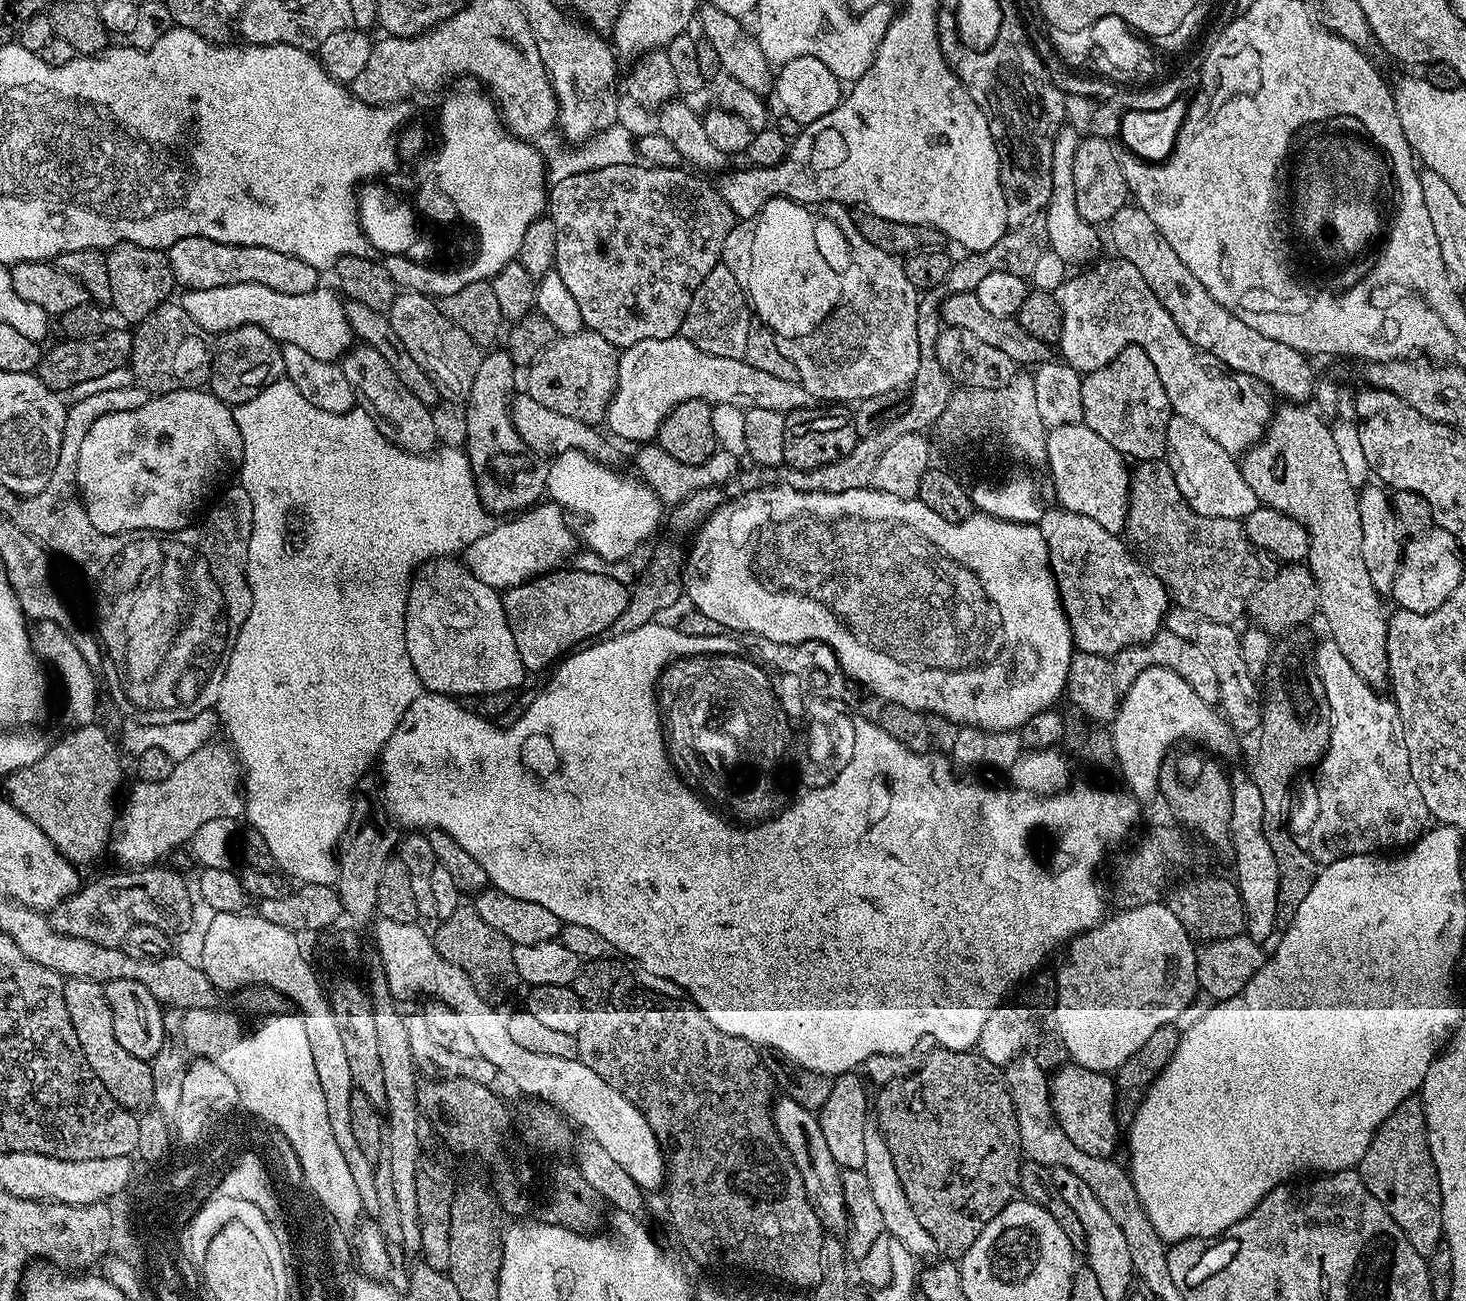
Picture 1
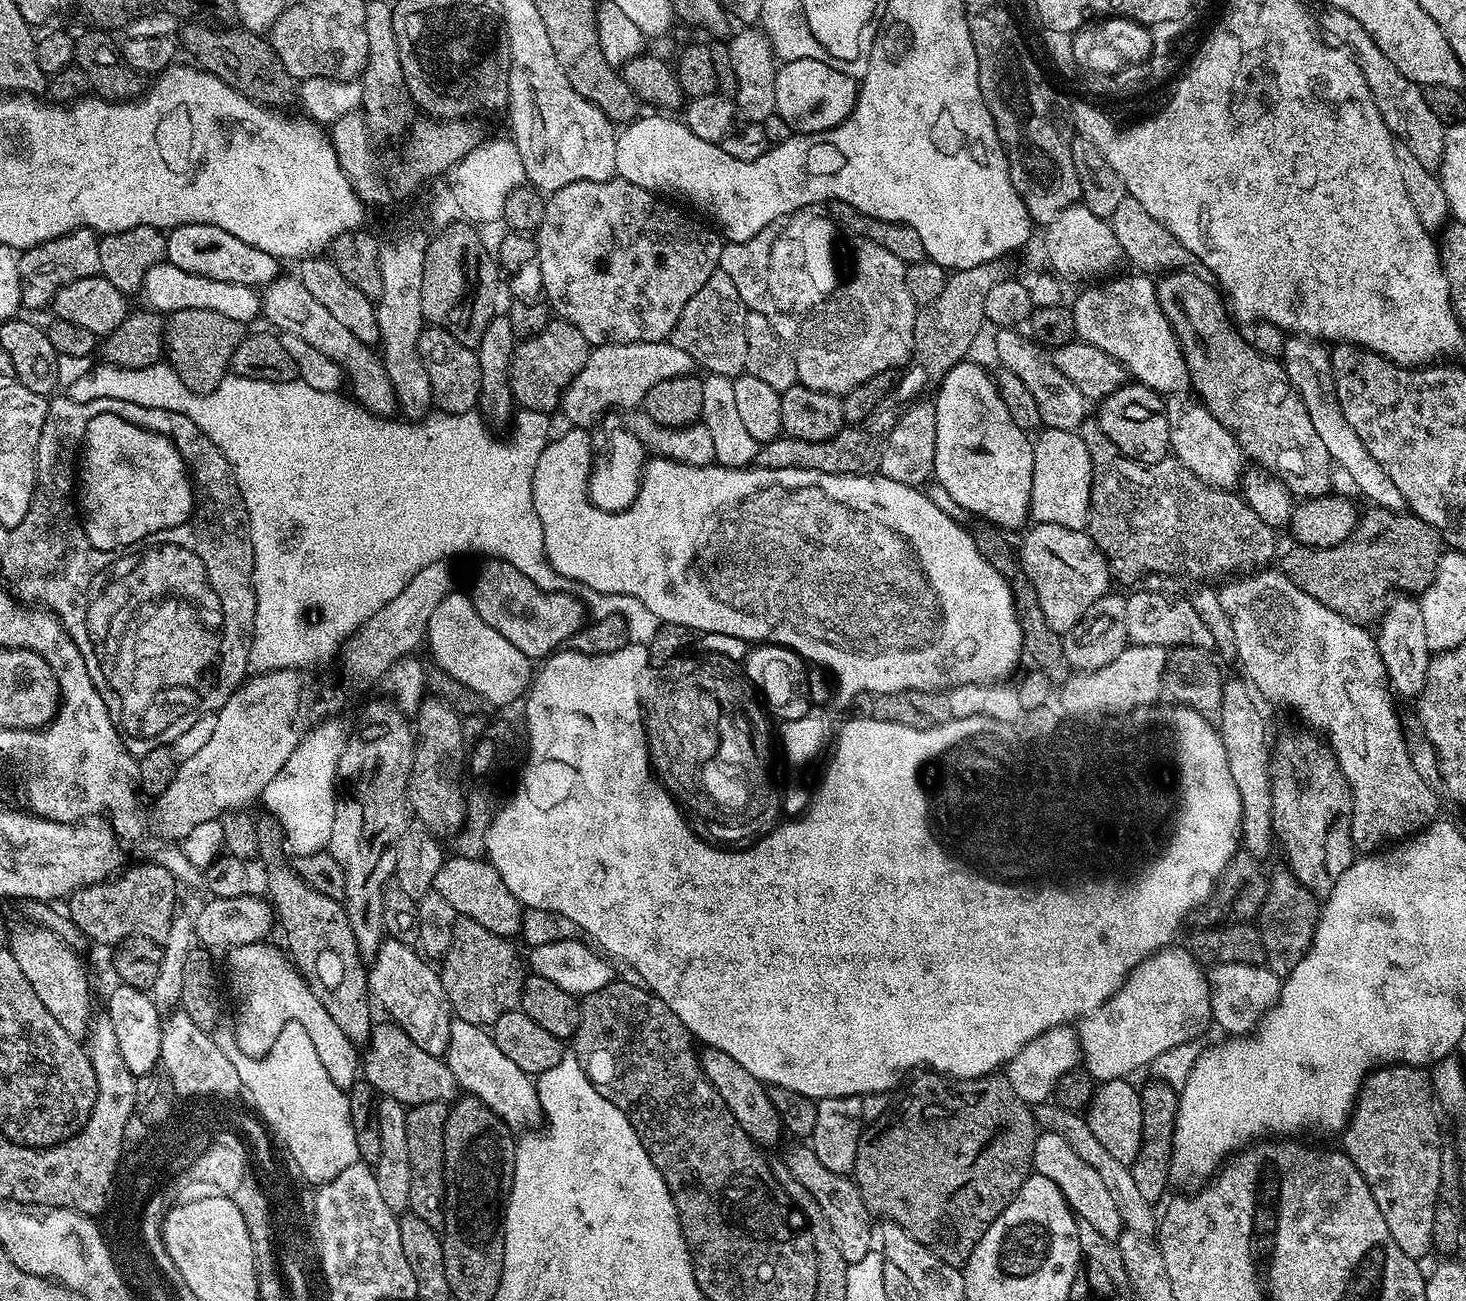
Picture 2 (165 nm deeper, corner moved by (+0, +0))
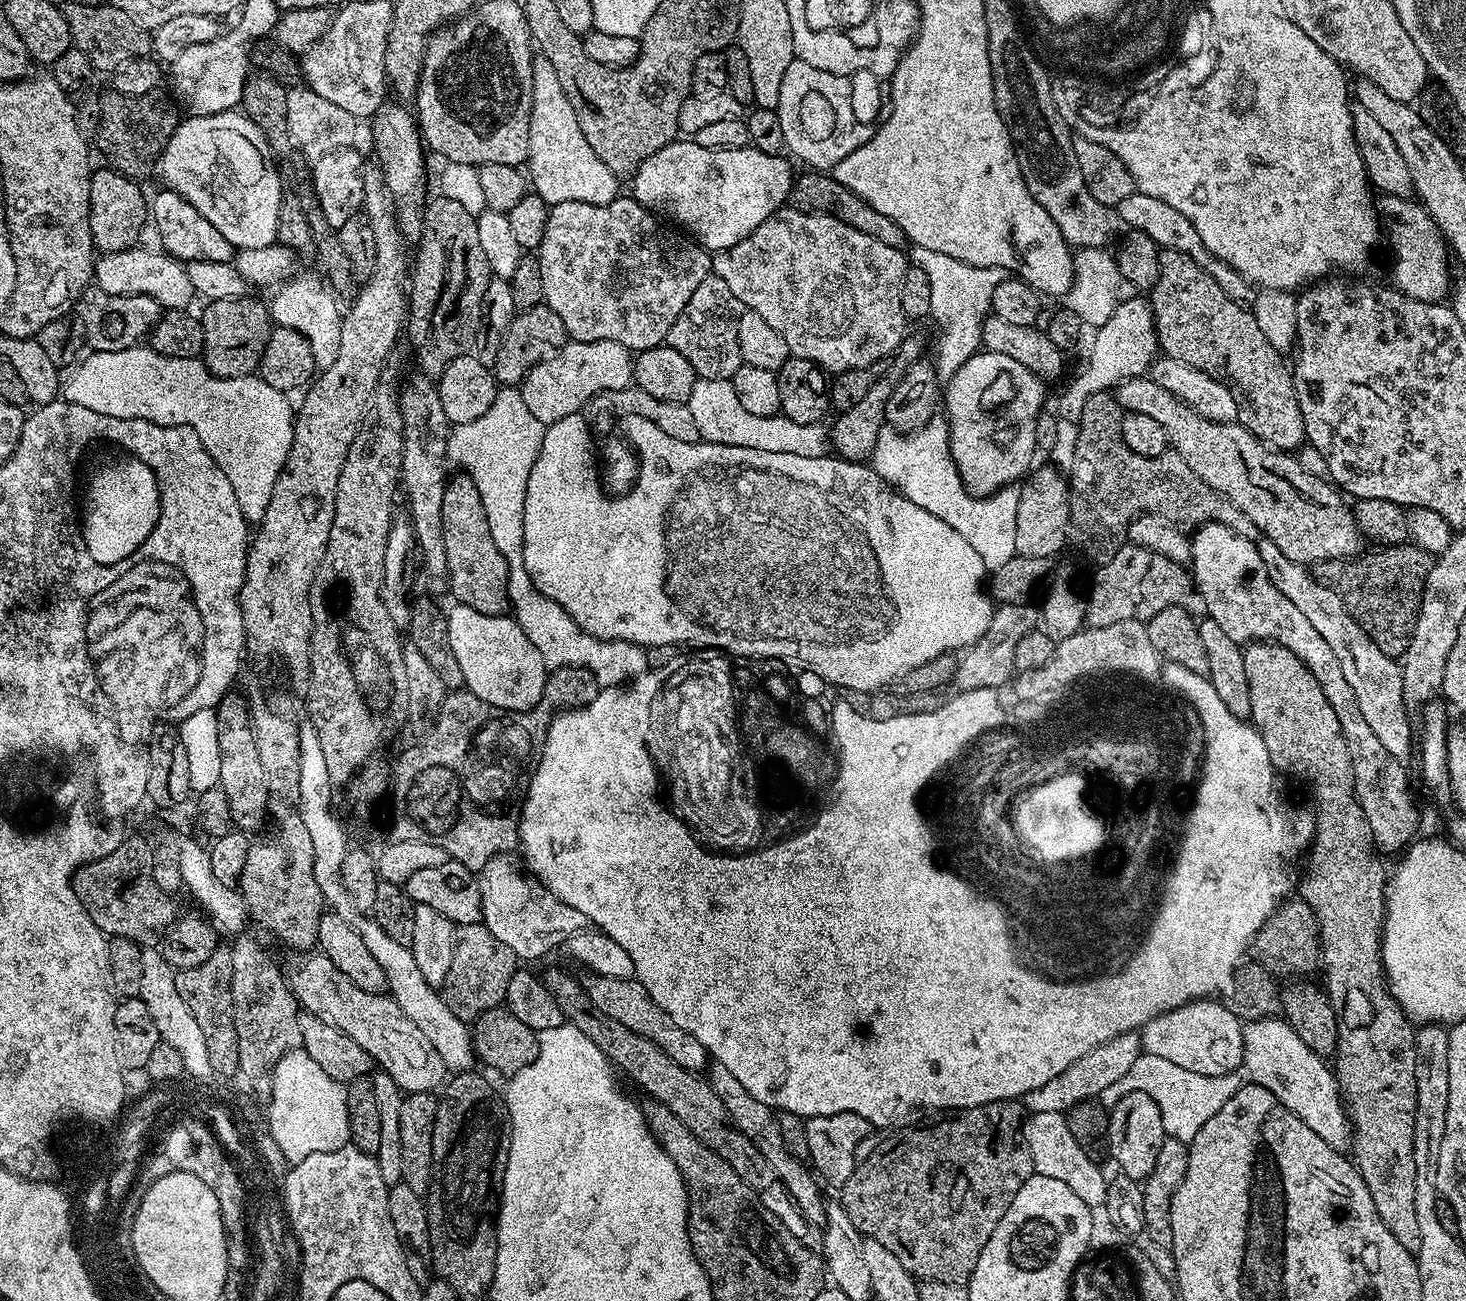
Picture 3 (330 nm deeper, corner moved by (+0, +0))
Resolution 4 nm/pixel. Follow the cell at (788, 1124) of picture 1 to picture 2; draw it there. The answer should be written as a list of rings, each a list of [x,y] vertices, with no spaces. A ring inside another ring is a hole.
[[[704,1046],[699,1049],[698,1055],[704,1077],[710,1082],[710,1086],[714,1086],[714,1090],[718,1090],[722,1102],[726,1102],[726,1110],[734,1114],[738,1126],[742,1126],[742,1130],[746,1130],[746,1134],[757,1145],[765,1149],[774,1147],[780,1140],[780,1134],[782,1135],[782,1125],[778,1110],[768,1097],[766,1085],[742,1070],[742,1066],[738,1066],[738,1062],[734,1062],[734,1058],[726,1054],[726,1050]]]

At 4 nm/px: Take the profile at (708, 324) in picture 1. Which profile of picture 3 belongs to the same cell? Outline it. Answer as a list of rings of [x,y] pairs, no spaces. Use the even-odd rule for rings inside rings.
[[[710,274],[698,285],[698,290],[690,294],[690,302],[686,302],[686,310],[678,314],[678,322],[670,326],[667,347],[678,350],[678,354],[694,366],[699,379],[731,380],[742,363],[738,350],[738,322],[745,310],[726,282]]]

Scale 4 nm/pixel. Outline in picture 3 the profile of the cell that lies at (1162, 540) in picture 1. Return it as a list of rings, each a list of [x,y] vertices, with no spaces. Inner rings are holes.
[[[1111,391],[1094,392],[1085,400],[1082,418],[1076,432],[1076,449],[1072,452],[1072,476],[1067,477],[1070,522],[1068,531],[1071,543],[1077,544],[1090,559],[1103,562],[1114,554],[1128,539],[1128,527],[1137,516],[1148,513],[1168,520],[1184,530],[1195,530],[1202,524],[1213,523],[1220,512],[1222,497],[1210,485],[1202,482],[1177,452],[1171,450],[1157,456],[1134,454],[1126,442],[1122,442],[1122,418],[1125,411]]]

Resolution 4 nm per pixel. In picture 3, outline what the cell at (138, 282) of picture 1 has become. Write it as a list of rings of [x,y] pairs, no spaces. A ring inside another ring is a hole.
[[[111,166],[97,167],[90,182],[90,234],[95,251],[100,254],[121,252],[141,243],[140,231],[150,220],[150,200],[131,176],[123,176]]]

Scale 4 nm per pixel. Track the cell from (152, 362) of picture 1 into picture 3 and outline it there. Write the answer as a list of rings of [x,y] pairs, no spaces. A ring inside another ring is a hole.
[[[252,296],[210,300],[203,305],[204,313],[199,313],[198,319],[204,331],[202,359],[208,371],[219,380],[253,375],[259,369],[266,342],[270,342],[274,321],[269,305]]]

